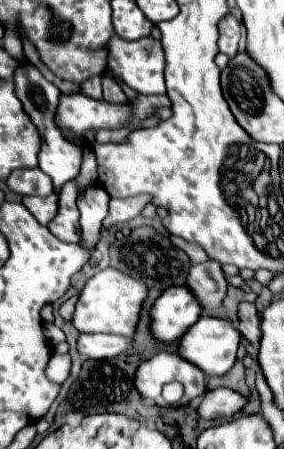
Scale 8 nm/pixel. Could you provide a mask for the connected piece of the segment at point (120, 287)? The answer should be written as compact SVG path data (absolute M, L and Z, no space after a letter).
M108 267L94 275L76 305L72 323L80 333L116 333L124 337L132 337L140 319L140 309L148 297L148 287L114 267Z

